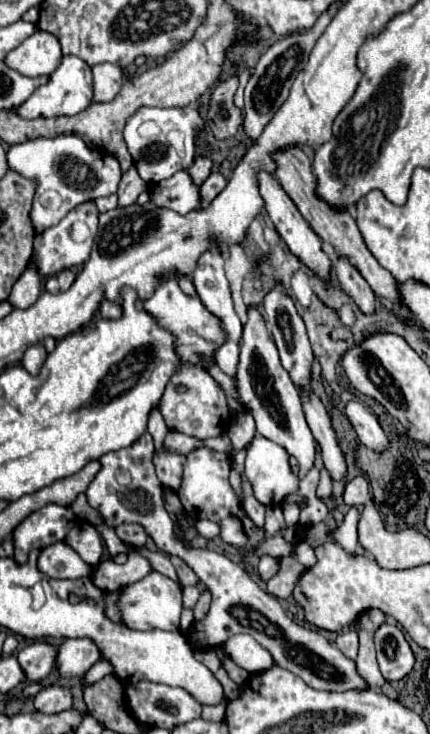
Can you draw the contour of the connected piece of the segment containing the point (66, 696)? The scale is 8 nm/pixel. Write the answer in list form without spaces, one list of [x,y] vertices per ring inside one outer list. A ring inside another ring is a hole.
[[[61,685],[43,687],[35,695],[35,709],[41,713],[61,713],[71,707],[71,691]]]

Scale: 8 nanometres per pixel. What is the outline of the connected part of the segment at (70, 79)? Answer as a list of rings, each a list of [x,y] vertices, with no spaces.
[[[75,55],[63,57],[61,65],[53,71],[49,81],[35,89],[35,93],[17,109],[19,117],[23,119],[37,119],[37,117],[59,117],[59,115],[77,115],[85,111],[93,103],[93,75],[91,67]]]

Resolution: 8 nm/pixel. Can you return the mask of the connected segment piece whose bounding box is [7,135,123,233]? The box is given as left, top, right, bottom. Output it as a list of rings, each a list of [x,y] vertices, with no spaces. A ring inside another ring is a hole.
[[[57,135],[51,139],[37,137],[11,145],[7,151],[7,161],[9,169],[25,179],[37,181],[31,211],[31,221],[37,233],[57,225],[77,205],[115,193],[123,175],[119,161],[113,155],[103,155],[101,151],[87,147],[79,135]]]

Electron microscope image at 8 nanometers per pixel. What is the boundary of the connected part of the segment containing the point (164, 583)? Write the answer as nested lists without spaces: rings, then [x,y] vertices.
[[[153,571],[145,579],[123,587],[121,597],[119,597],[119,609],[123,615],[123,623],[129,629],[137,629],[137,631],[151,631],[151,629],[179,631],[179,617],[181,617],[181,609],[183,609],[181,587],[173,579]]]

